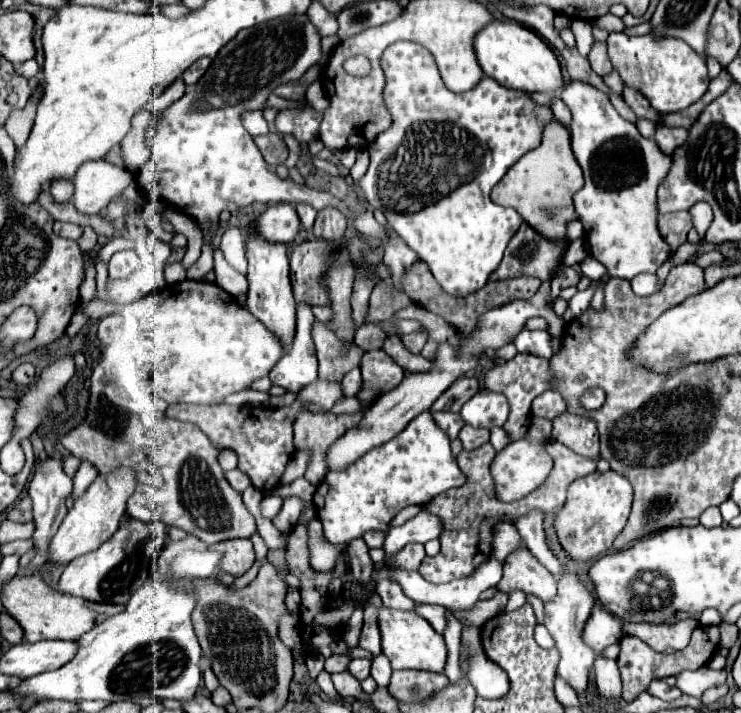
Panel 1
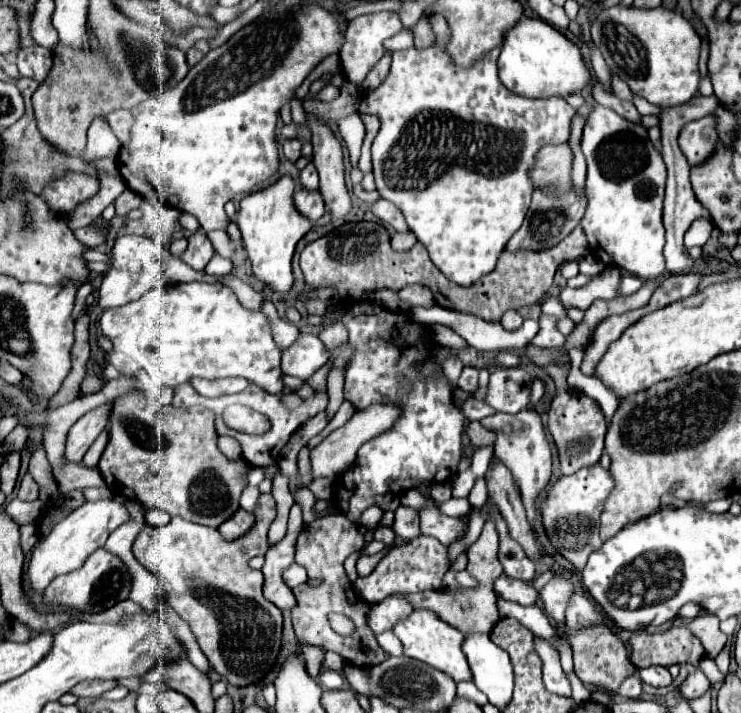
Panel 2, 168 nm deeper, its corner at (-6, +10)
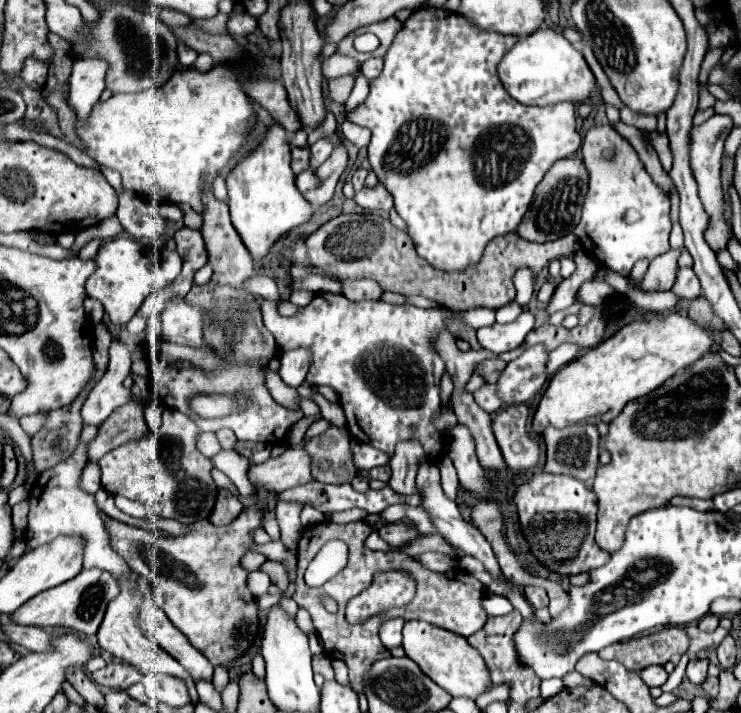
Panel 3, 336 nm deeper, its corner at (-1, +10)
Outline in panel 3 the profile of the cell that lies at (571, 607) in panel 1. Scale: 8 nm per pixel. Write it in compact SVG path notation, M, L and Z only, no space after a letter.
M526 586L526 588L524 588L524 596L526 596L526 600L530 602L530 606L532 606L534 610L548 606L548 594L546 594L546 590L540 588L540 586Z

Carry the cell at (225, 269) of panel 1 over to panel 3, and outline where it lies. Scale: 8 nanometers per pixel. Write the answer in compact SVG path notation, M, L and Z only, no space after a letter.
M180 206L182 208L182 212L184 212L184 224L188 226L188 228L192 228L192 230L200 230L200 226L202 226L202 218L200 218L200 214L196 214L192 208L188 208L188 206Z

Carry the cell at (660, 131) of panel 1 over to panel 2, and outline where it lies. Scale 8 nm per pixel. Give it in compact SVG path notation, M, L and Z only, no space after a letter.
M705 116L683 126L679 134L679 146L691 166L705 164L717 150L719 134L715 130L715 124L717 124L715 116Z

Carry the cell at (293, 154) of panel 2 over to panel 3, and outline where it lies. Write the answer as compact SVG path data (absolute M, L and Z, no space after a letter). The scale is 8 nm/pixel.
M292 148L292 170L294 174L300 174L302 170L308 168L308 148Z

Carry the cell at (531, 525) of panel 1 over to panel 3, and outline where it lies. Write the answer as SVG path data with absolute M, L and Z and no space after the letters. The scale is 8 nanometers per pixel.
M524 404L500 410L492 422L492 430L502 450L502 456L508 468L514 472L532 470L540 458L540 446L536 440L530 440L526 422L528 408Z

